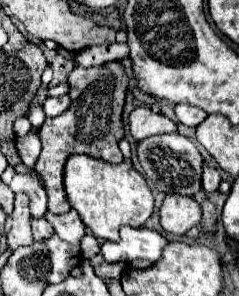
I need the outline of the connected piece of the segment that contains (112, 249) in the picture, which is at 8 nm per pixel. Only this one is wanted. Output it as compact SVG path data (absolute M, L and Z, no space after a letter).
M122 227L120 241L104 241L100 253L106 261L132 261L132 259L148 259L152 263L160 261L162 251L168 239L152 229L146 227Z

